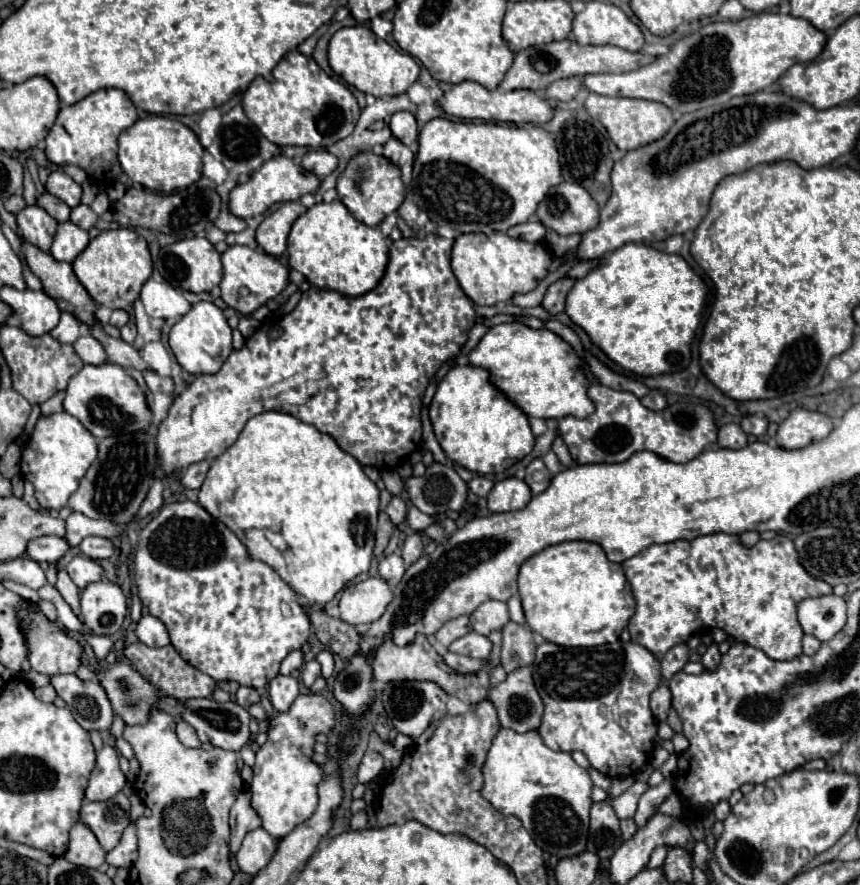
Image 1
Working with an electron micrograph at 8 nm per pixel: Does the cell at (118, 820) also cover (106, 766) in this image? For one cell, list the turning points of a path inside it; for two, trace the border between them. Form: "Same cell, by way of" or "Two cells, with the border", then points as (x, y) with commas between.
Two cells, with the border (85, 801), (107, 801), (111, 798), (114, 798), (121, 791)

